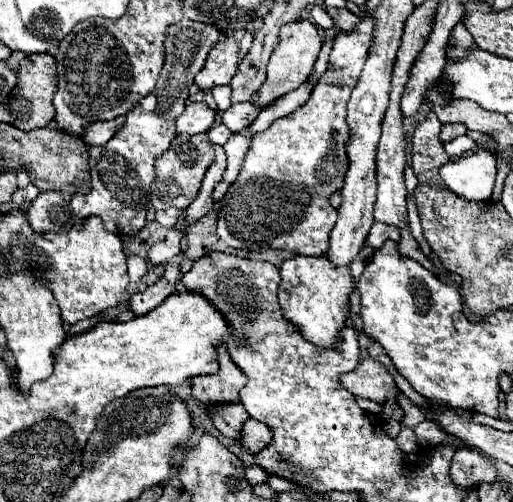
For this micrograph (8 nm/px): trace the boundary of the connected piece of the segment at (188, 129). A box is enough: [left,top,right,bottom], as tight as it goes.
[176,102,216,136]

